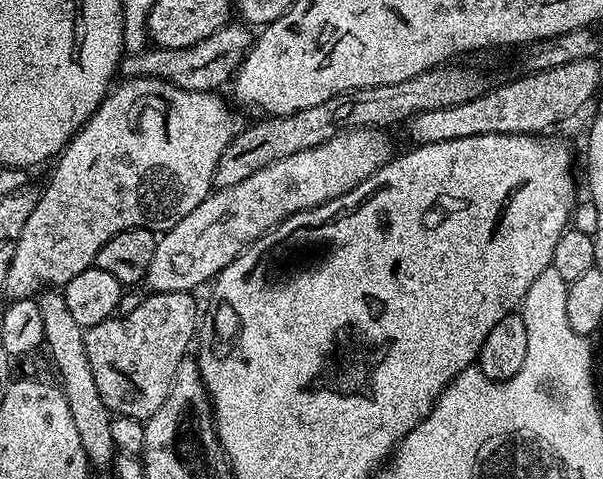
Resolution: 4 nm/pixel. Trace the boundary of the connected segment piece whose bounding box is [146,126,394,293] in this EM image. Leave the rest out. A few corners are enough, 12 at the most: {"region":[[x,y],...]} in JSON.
{"region":[[347,127],[229,188],[157,239],[146,284],[195,293],[260,236],[393,159]]}

